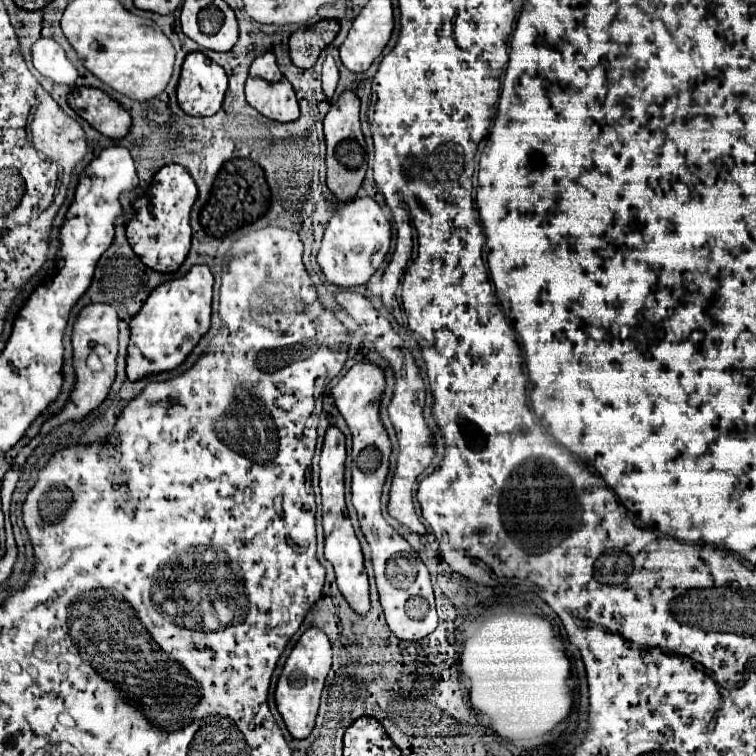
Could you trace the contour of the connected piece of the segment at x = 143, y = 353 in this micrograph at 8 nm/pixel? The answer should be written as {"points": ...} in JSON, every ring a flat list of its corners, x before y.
{"points":[[194,265,184,277,158,285,138,315,130,321,130,345,126,355,126,375,138,381,150,373,176,369,200,337,210,329,210,303,212,303,214,277,206,265]]}

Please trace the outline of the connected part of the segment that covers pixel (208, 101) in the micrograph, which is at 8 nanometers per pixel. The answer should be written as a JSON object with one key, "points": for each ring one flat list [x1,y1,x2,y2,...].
{"points":[[190,53,182,65,182,75,176,87,176,99,184,113,194,117,214,115,228,89,224,69,204,53]]}

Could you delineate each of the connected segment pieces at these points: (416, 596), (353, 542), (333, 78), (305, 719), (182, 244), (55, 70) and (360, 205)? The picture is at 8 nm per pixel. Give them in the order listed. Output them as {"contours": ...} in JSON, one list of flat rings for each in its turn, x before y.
{"contours":[[[356,363,332,389,334,403,352,431,352,503,358,511,362,533,372,549,372,563,376,575,376,587,380,603,386,615,390,631,404,641,420,641,432,633,438,625,434,607,434,593,426,565,410,543,400,537,394,527,386,523,380,509,380,495,390,467,392,445,388,433,380,421,380,395,384,393,386,379,384,371,372,363]],[[330,425,324,435,324,445,320,453,320,489,322,489,322,517,324,517,324,535,326,535,326,547,324,557,332,563,336,571,338,589,342,591,344,599,350,603,350,607,366,615,370,609,368,599,368,575,364,569,364,555,358,543,358,537,354,533,354,527,350,523,346,503,344,503,344,461,346,461,346,437,344,433]],[[328,55,324,59,324,67,322,67,322,89,328,99,332,99,336,85,338,85,338,67,336,67,332,55]],[[310,627,308,631,302,633,300,641,292,649,280,679,276,687,276,707,286,723,286,729,294,739,306,739,316,723,318,715,318,705,320,705,320,693,324,687,324,679,332,667,332,649,328,637,318,629]],[[168,163,156,171,152,183,148,187,148,197,136,205,136,215,126,223,126,237,134,249,134,253,146,263,150,269,160,273,174,273,186,259,190,251,190,209,196,201,198,189,190,173,176,165]],[[42,37,32,45,32,65,54,83,74,85,78,79,78,71,54,39]],[[354,197,344,207,340,207,326,225,322,247,318,251,318,265,322,267,326,279,334,285,352,289,368,283,374,271,386,259,390,249,392,225,384,207,380,207,372,197]]]}

